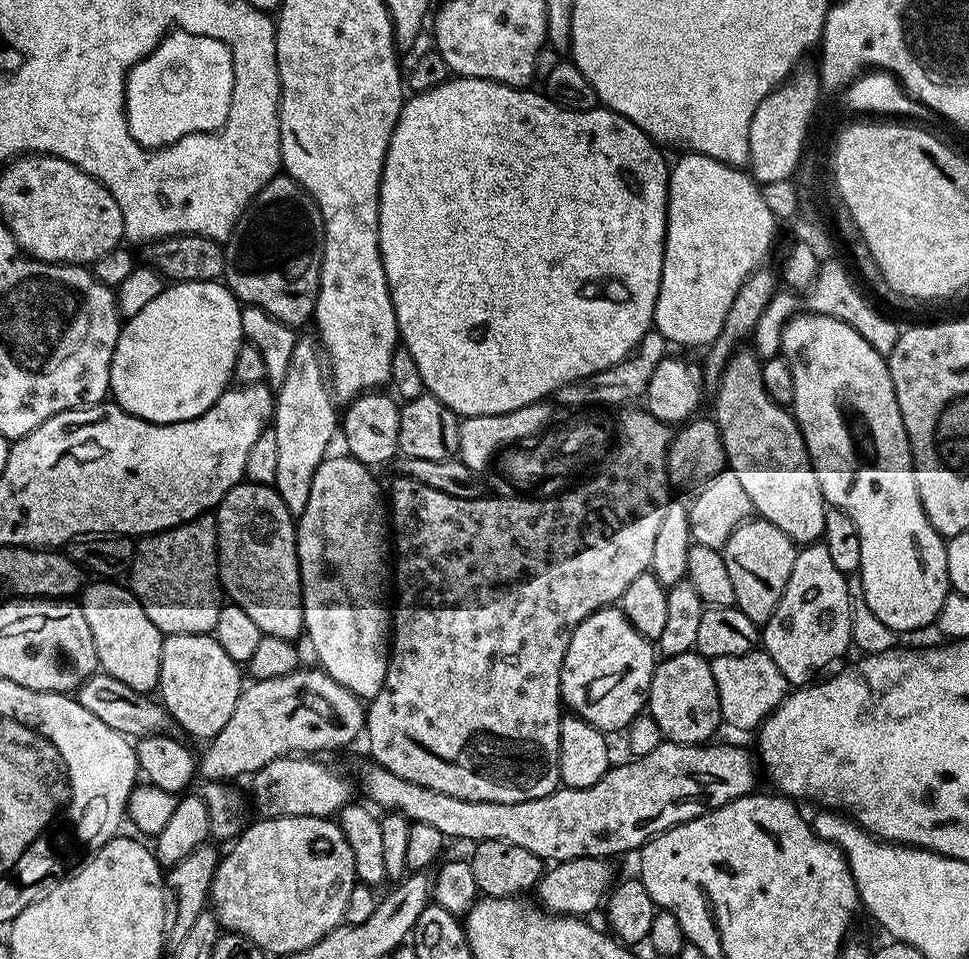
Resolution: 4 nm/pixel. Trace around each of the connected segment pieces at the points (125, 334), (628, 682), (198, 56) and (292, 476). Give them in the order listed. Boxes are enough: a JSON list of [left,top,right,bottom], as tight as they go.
[[108,280,245,424],[560,607,658,734],[124,31,234,150],[270,335,338,518]]

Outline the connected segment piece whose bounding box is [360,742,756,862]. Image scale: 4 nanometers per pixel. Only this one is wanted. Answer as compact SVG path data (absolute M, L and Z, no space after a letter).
M663 742L650 751L650 754L629 759L629 764L609 767L608 773L594 786L589 788L557 787L556 791L546 794L546 798L534 798L530 802L470 802L462 798L450 798L450 794L438 794L438 790L430 790L426 786L418 786L418 782L410 782L406 778L398 778L388 768L375 762L360 772L360 784L364 792L373 800L377 809L387 810L392 814L405 816L412 824L434 826L449 841L493 840L494 842L510 842L514 846L522 846L522 850L530 850L530 854L539 856L545 862L573 860L583 856L599 856L613 858L619 852L639 850L652 839L675 824L685 824L687 820L698 818L715 808L726 806L732 800L749 795L753 791L752 783L756 780L756 772L752 769L752 760L748 757L747 747L736 747L721 742L705 742L703 744L674 744Z

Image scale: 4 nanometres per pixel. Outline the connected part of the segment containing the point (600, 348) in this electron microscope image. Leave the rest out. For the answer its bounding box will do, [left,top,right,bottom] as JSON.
[378,76,669,417]

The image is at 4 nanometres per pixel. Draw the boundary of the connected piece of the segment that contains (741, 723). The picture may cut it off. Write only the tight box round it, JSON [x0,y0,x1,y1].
[710,650,790,730]

